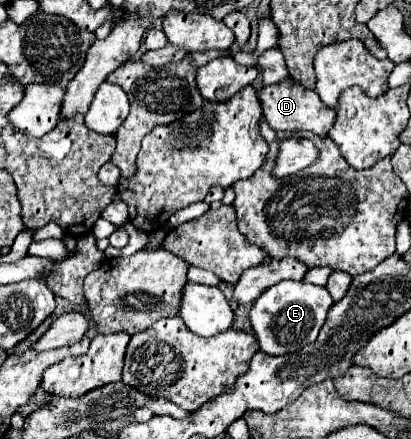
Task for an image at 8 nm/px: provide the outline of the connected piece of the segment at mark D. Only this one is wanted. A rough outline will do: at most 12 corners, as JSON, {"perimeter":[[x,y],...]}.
{"perimeter":[[291,77],[261,87],[263,119],[275,131],[325,137],[335,109]]}

